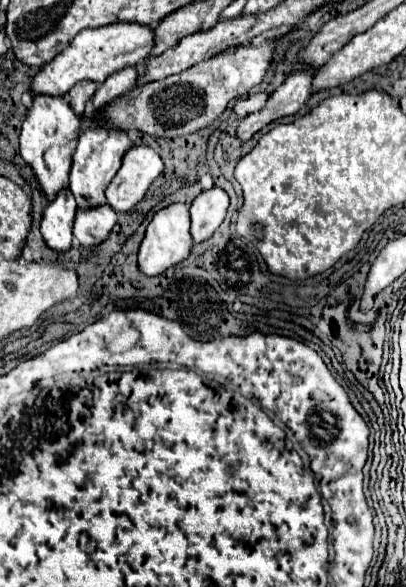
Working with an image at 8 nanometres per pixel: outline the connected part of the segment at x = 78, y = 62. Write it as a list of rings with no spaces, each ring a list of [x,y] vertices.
[[[116,22],[106,24],[100,28],[88,28],[80,32],[72,44],[62,50],[52,62],[40,68],[34,76],[32,92],[34,94],[50,94],[50,96],[64,96],[76,82],[92,80],[104,82],[108,76],[116,74],[116,70],[124,70],[124,66],[134,66],[136,62],[144,60],[156,44],[156,32],[152,26],[136,24],[136,22]]]

